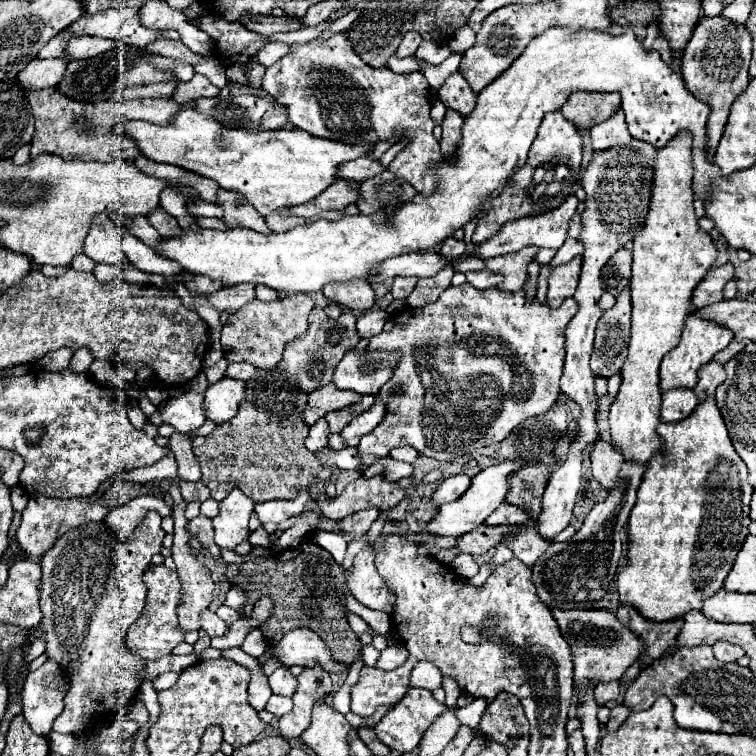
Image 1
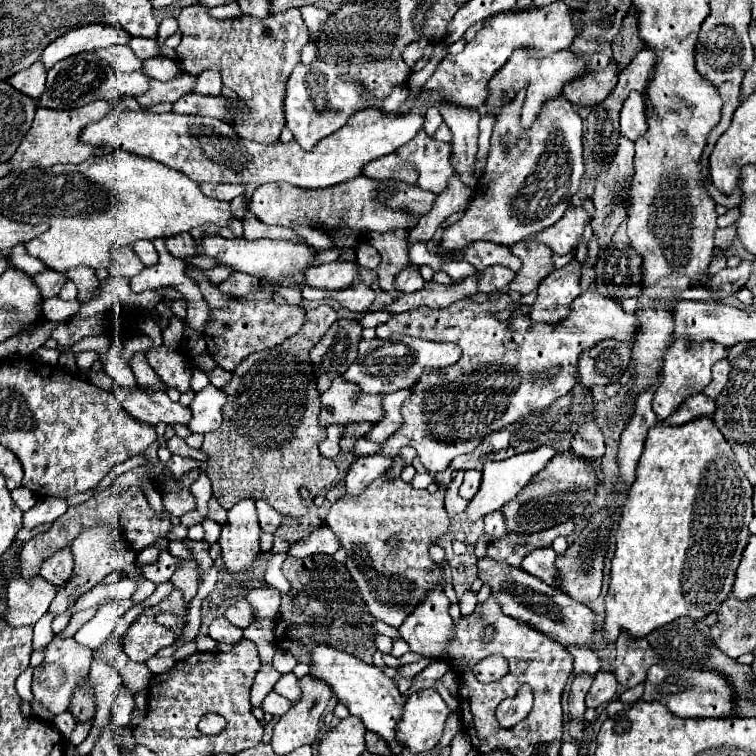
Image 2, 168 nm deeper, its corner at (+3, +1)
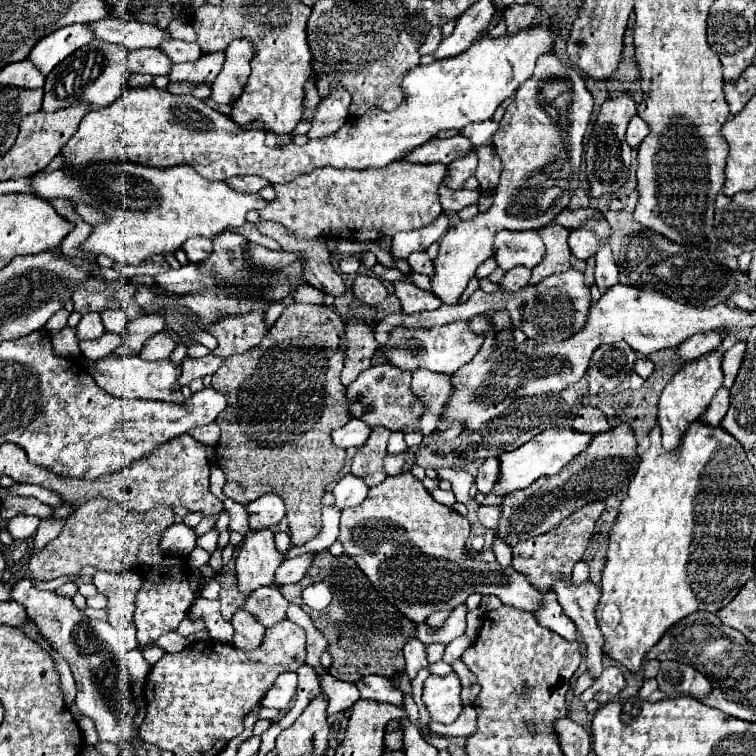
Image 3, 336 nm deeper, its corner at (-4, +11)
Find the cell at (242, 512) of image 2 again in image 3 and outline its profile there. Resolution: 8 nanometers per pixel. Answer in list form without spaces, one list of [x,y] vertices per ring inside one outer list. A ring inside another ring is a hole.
[[[270,529],[248,531],[236,557],[238,589],[242,595],[254,593],[260,587],[276,587],[274,573],[284,561],[274,545],[274,533]]]

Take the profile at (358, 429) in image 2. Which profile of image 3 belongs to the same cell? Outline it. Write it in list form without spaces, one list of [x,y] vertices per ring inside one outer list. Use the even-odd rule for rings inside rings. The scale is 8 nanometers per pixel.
[[[374,427],[372,435],[364,443],[364,447],[358,449],[358,453],[352,459],[352,475],[364,479],[368,487],[376,487],[382,483],[388,473],[382,465],[386,457],[386,445],[388,445],[390,433],[384,427]]]

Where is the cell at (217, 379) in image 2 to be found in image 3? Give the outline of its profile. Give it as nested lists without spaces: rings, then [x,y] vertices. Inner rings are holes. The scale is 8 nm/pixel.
[[[212,353],[206,357],[198,357],[198,359],[186,357],[182,361],[182,377],[179,378],[179,385],[183,387],[198,377],[202,379],[206,375],[214,375],[222,363],[224,361],[220,357],[212,357]]]

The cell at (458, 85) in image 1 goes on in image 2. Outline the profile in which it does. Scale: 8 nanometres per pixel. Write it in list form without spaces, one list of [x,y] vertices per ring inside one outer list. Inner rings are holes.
[[[437,103],[445,123],[453,131],[453,151],[457,171],[465,185],[473,185],[473,159],[477,153],[479,135],[479,111],[465,111],[465,107],[453,107],[453,103]]]

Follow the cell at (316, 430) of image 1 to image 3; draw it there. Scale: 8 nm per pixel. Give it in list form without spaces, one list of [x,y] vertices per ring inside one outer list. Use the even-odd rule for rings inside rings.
[[[358,417],[350,419],[344,427],[332,431],[332,441],[342,447],[342,449],[348,449],[348,447],[360,447],[364,445],[364,441],[368,439],[368,433],[372,429]]]

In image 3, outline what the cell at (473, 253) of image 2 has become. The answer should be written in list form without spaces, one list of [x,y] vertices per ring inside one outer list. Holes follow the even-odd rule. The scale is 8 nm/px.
[[[498,231],[494,243],[494,259],[504,271],[514,269],[518,265],[532,269],[546,257],[546,247],[538,231]]]

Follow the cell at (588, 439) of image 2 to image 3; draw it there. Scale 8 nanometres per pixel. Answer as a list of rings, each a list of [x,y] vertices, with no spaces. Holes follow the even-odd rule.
[[[588,405],[588,407],[582,407],[576,413],[572,427],[576,431],[580,431],[580,433],[592,433],[592,435],[596,435],[596,433],[608,431],[610,429],[610,423],[608,423],[606,415],[598,407],[590,407]]]

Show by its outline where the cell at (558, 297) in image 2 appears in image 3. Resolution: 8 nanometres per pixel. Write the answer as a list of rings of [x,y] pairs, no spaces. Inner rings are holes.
[[[568,269],[564,273],[552,275],[544,279],[538,285],[528,285],[526,289],[518,293],[484,293],[482,289],[476,289],[466,303],[458,305],[440,305],[434,311],[422,311],[414,315],[388,315],[384,321],[380,321],[374,329],[374,337],[380,347],[386,347],[388,335],[396,327],[406,327],[406,329],[432,329],[438,325],[448,325],[452,321],[460,319],[472,319],[488,309],[506,309],[510,311],[510,317],[514,321],[514,327],[524,331],[524,335],[532,341],[564,341],[572,337],[572,333],[578,333],[584,329],[586,319],[588,319],[588,309],[590,309],[590,289],[584,285],[584,275],[576,269]]]

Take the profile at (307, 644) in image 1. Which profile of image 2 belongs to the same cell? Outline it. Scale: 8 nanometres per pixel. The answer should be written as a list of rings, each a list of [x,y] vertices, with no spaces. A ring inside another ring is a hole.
[[[315,645],[311,649],[311,675],[327,681],[333,693],[337,695],[339,703],[343,703],[351,715],[359,717],[369,731],[379,733],[389,743],[395,755],[401,753],[403,747],[393,737],[395,737],[395,725],[397,725],[397,719],[401,717],[405,697],[399,693],[397,685],[381,673],[379,667],[367,665],[345,651],[337,651],[335,647]]]

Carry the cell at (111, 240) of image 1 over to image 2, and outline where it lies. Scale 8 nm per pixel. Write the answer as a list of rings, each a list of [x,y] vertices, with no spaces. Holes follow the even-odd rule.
[[[113,247],[113,267],[109,269],[111,277],[123,275],[123,277],[133,277],[143,269],[143,263],[133,255],[131,247]]]

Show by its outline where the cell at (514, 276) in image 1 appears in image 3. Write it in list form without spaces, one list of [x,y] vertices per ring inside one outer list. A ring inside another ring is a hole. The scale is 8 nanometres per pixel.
[[[548,225],[544,229],[538,231],[546,249],[548,249],[548,255],[546,259],[536,265],[536,269],[532,269],[532,279],[530,283],[540,283],[544,277],[550,277],[554,273],[562,273],[564,269],[570,267],[570,247],[568,247],[568,229],[560,227],[560,225]]]

